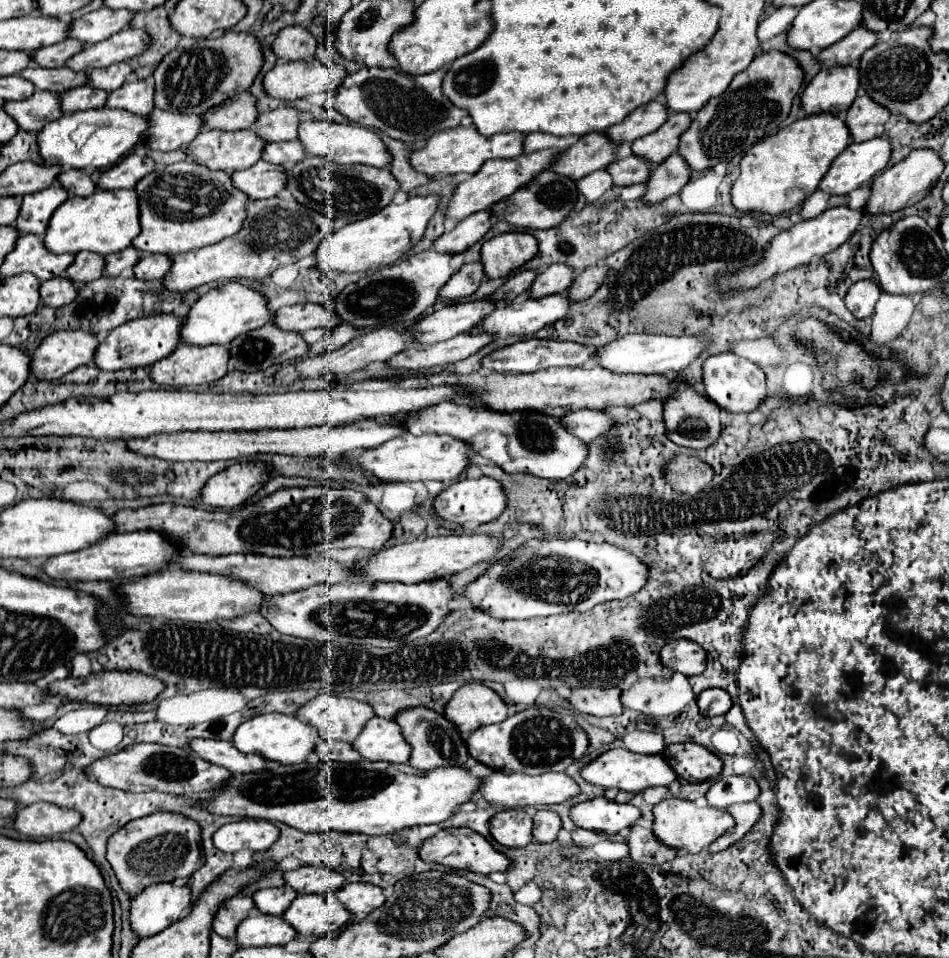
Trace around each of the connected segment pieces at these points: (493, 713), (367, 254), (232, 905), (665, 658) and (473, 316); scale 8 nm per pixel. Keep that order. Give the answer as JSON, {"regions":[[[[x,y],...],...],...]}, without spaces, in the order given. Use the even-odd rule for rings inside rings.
{"regions":[[[[467,684],[459,688],[445,708],[445,718],[451,720],[463,740],[481,726],[503,722],[507,718],[507,704],[485,684]]],[[[411,196],[403,204],[389,204],[375,216],[351,222],[325,238],[317,250],[317,266],[321,272],[367,272],[395,264],[425,234],[431,216],[437,212],[439,196]]],[[[235,896],[227,900],[213,920],[213,930],[223,938],[235,938],[239,924],[249,916],[249,912],[255,908],[255,902],[251,896]]],[[[673,640],[661,650],[661,662],[673,672],[681,672],[689,678],[703,674],[707,668],[707,654],[691,640]]],[[[475,300],[445,306],[417,322],[415,338],[425,344],[449,340],[483,322],[495,308],[497,304],[493,304],[491,300]]]]}

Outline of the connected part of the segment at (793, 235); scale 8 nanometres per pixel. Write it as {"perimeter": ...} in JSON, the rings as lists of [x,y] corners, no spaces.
{"perimeter":[[[835,206],[835,208],[825,210],[817,218],[803,220],[803,222],[795,224],[791,230],[785,230],[771,240],[763,262],[759,262],[751,268],[743,268],[743,272],[723,276],[723,286],[725,288],[745,288],[745,286],[753,288],[755,284],[759,284],[759,280],[765,280],[767,276],[773,276],[775,272],[785,272],[789,268],[795,268],[795,266],[807,264],[811,260],[817,260],[819,256],[825,256],[827,252],[845,244],[849,240],[849,236],[857,230],[863,216],[865,216],[865,206],[857,208],[857,210],[847,208],[847,206]]]}

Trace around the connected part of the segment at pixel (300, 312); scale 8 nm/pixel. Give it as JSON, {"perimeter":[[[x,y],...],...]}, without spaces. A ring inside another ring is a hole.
{"perimeter":[[[295,304],[295,306],[287,306],[287,308],[279,308],[275,312],[275,324],[291,330],[291,332],[305,332],[311,328],[303,328],[303,326],[337,326],[341,320],[339,316],[335,316],[335,312],[327,310],[323,304]]]}

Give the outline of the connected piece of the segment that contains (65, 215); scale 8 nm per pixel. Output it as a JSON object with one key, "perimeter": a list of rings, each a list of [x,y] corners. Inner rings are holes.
{"perimeter":[[[95,190],[95,194],[87,198],[71,196],[55,210],[43,242],[55,254],[87,250],[107,256],[127,248],[139,234],[139,228],[139,196],[135,190]]]}

